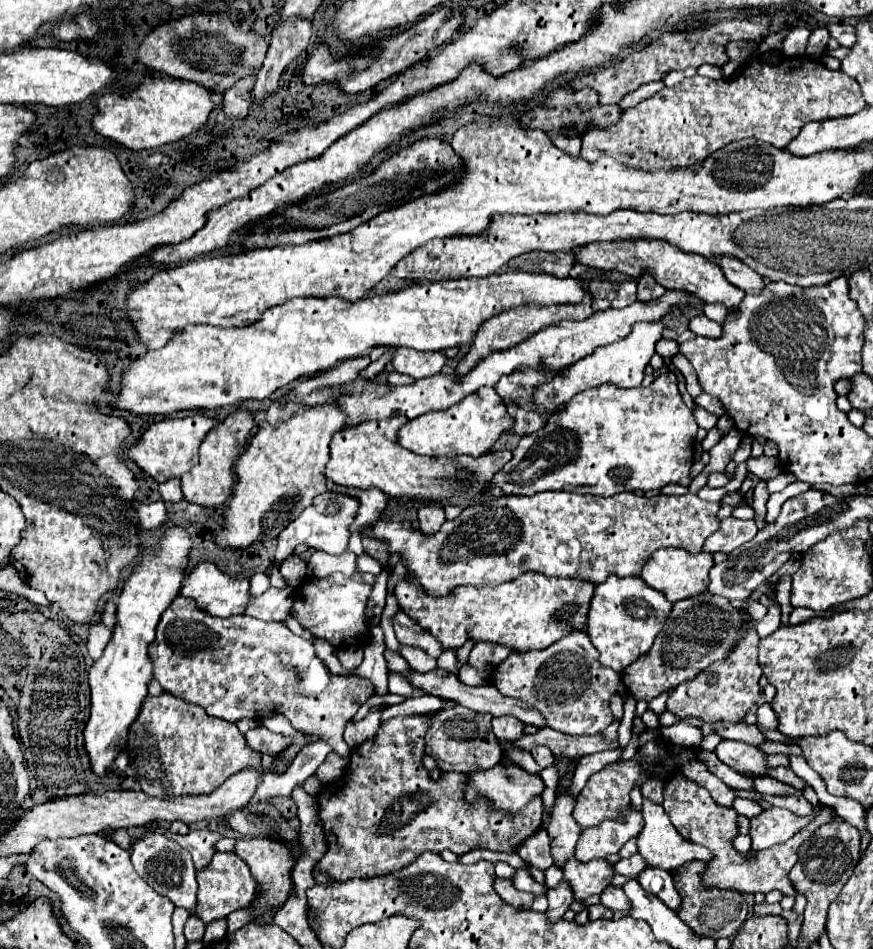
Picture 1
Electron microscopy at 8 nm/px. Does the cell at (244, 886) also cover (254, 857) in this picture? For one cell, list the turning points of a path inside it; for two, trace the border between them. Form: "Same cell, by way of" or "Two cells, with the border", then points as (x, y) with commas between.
Two cells, with the border (227, 918), (229, 913), (252, 904), (257, 890), (257, 882), (253, 879), (249, 866), (234, 852)

